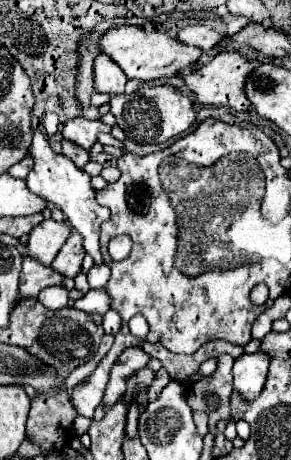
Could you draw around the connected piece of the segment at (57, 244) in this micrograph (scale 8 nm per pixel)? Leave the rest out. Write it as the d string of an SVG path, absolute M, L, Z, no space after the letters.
M48 218L30 232L30 240L26 244L28 256L40 262L42 266L50 266L62 244L68 240L68 236L70 236L68 222L56 222Z

